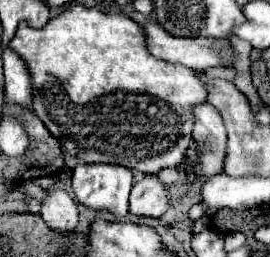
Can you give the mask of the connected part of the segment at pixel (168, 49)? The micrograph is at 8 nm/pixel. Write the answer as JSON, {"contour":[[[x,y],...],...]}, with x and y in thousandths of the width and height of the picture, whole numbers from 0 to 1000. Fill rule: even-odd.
{"contour":[[[552,86],[537,109],[552,202],[596,233],[759,280],[789,257],[833,257],[833,218],[863,202],[841,156],[767,148],[656,148],[619,132],[581,86]]]}

